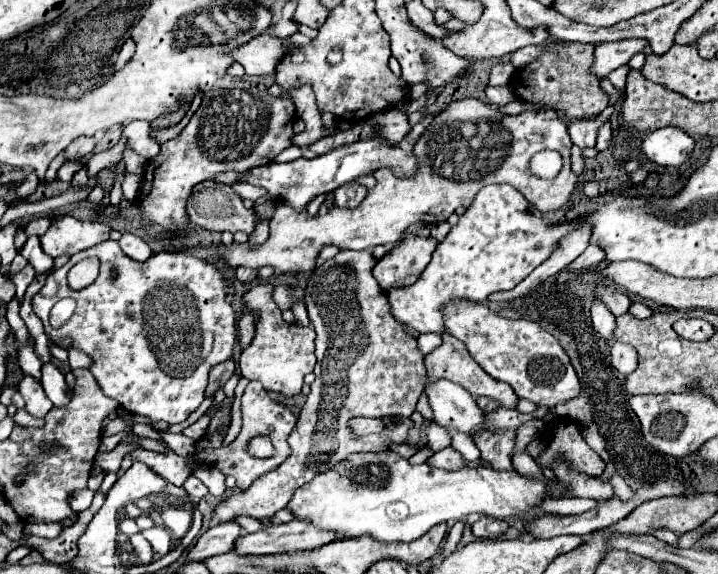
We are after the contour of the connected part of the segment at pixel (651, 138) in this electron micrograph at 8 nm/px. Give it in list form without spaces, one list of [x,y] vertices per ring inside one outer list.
[[[665,126],[645,136],[641,150],[659,166],[681,166],[695,148],[693,138],[679,126]]]

